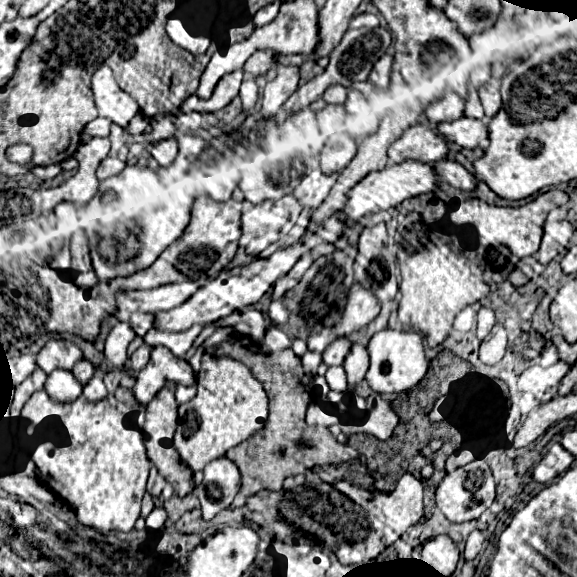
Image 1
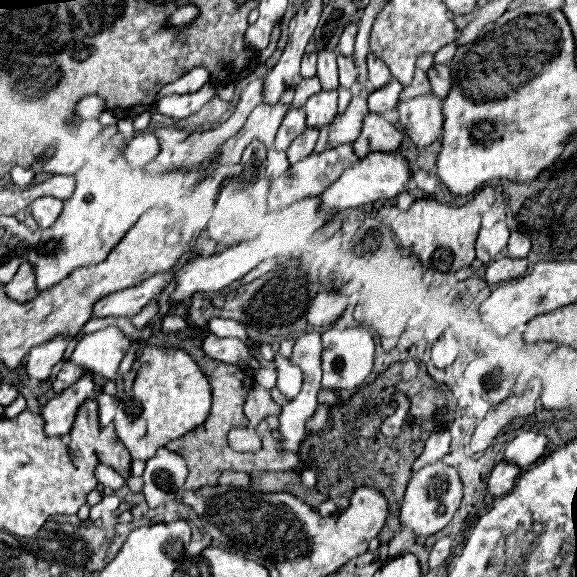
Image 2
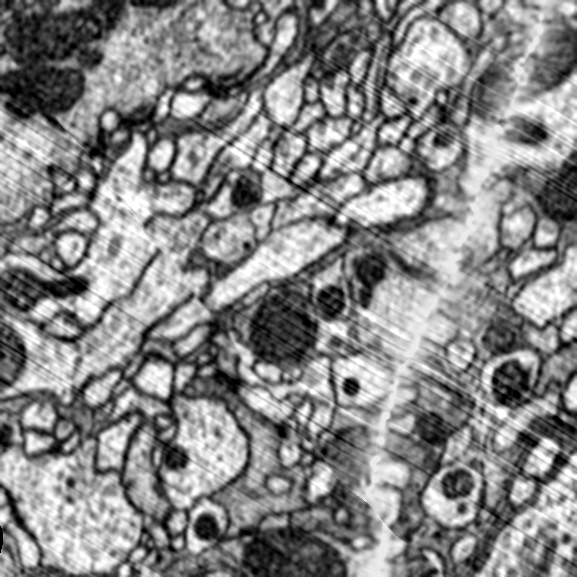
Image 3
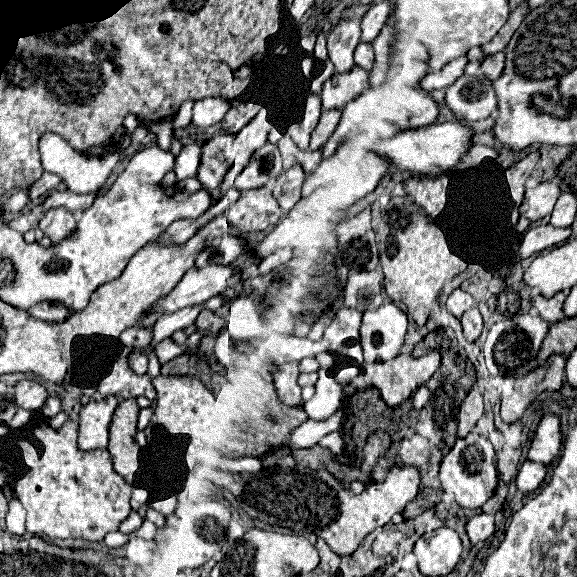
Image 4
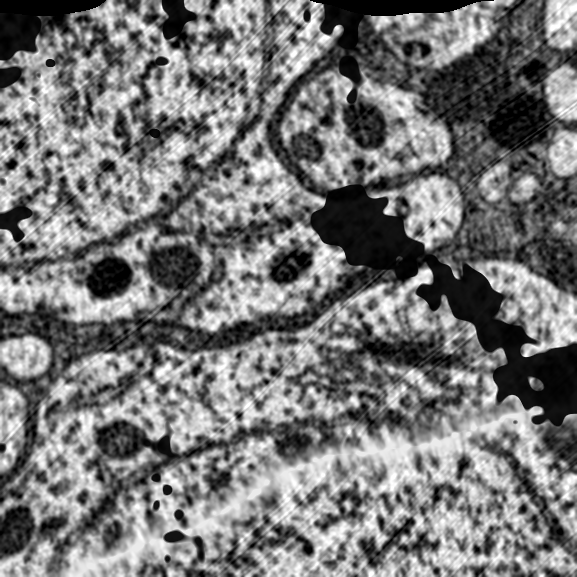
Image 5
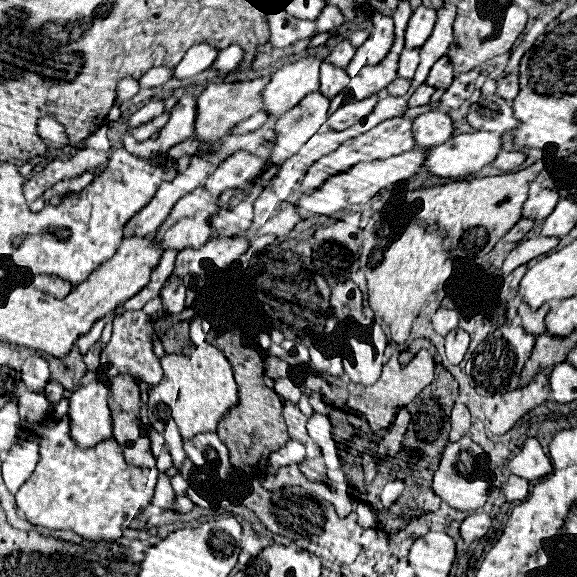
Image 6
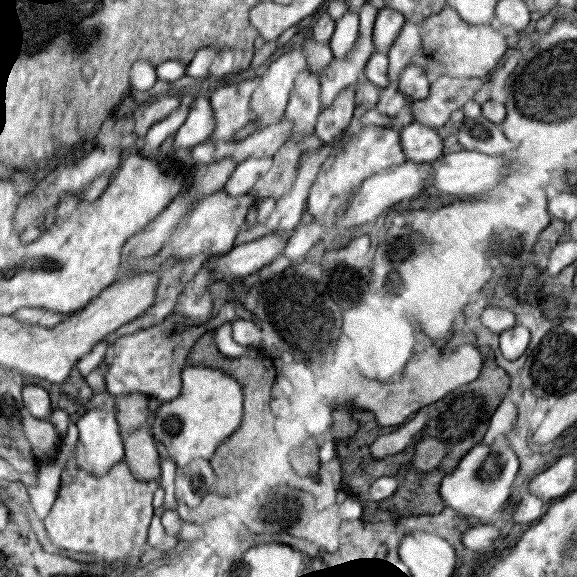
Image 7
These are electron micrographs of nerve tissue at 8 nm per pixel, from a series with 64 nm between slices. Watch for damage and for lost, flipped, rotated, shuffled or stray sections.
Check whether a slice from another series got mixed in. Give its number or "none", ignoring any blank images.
5

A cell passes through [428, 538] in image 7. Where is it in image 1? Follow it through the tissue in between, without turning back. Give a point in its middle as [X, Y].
[436, 560]

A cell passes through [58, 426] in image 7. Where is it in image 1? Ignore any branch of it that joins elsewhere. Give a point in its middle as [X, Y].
[83, 372]

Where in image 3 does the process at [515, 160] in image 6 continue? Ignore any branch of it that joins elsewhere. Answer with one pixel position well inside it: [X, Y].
[444, 202]

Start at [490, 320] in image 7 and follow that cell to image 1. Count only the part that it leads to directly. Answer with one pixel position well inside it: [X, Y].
[488, 318]

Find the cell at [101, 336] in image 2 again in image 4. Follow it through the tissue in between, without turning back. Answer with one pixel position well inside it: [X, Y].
[139, 361]

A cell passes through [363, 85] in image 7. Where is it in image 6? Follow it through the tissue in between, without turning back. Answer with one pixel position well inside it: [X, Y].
[400, 87]

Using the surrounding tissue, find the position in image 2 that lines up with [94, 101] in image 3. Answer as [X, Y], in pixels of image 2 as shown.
[76, 91]

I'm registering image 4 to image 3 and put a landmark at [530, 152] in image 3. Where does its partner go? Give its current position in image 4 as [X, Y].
[559, 128]

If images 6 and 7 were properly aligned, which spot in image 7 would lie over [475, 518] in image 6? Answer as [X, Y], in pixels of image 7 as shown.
[484, 532]

